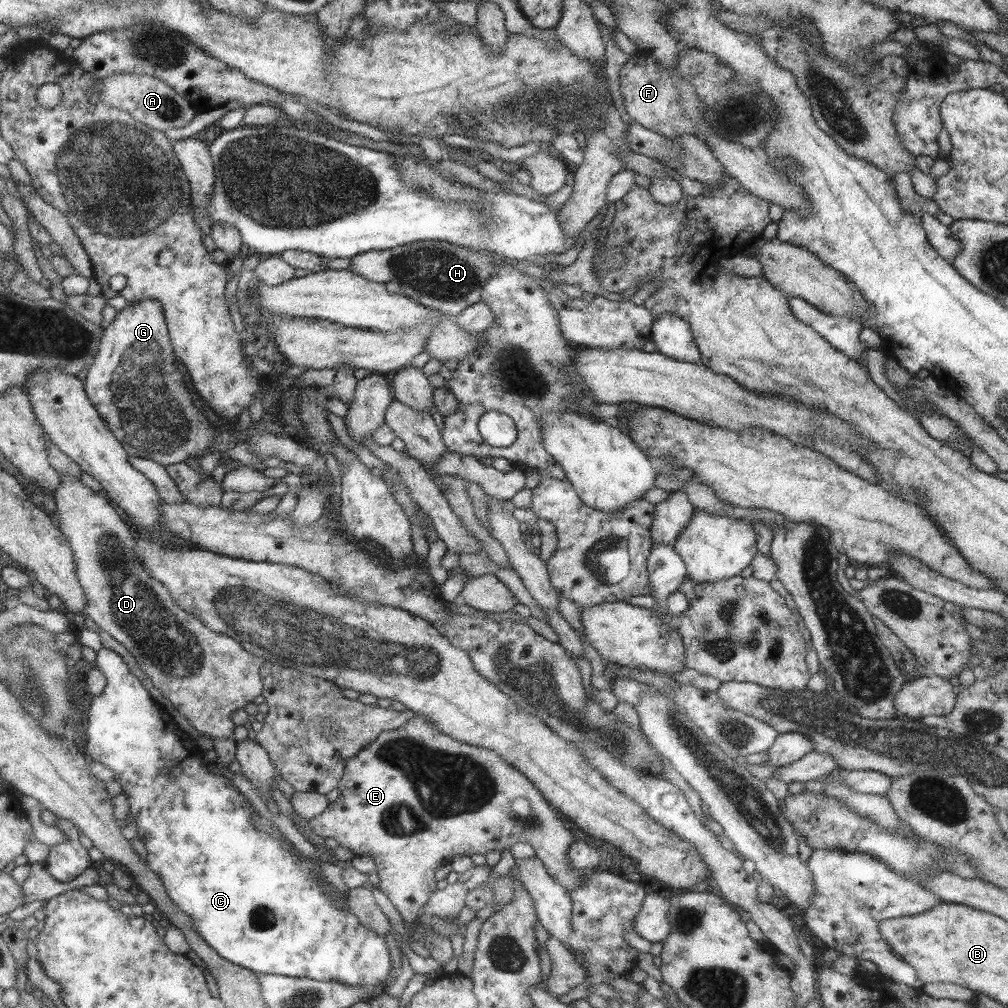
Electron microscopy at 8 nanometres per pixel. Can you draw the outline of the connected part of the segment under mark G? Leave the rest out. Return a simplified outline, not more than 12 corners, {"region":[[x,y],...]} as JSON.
{"region":[[161,303],[106,324],[84,384],[125,452],[163,467],[219,435]]}

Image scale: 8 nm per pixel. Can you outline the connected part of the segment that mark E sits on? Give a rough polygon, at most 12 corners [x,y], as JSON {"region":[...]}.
{"region":[[414,716],[308,821],[375,862],[412,934],[451,856],[529,844],[568,892],[573,836],[493,749]]}

